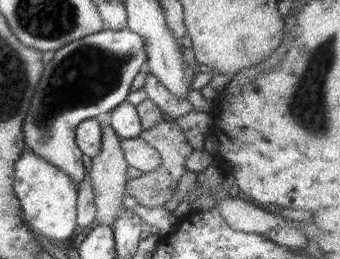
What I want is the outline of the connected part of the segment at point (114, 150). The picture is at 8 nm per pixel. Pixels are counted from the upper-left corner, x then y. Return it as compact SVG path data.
M105 123L99 124L101 128L100 151L97 155L87 161L87 173L91 181L93 190L93 205L95 205L95 223L97 225L107 225L111 228L117 213L126 207L125 197L127 196L125 183L128 181L125 173L128 168L128 163L124 160L121 147L119 146L120 139L117 138L115 131Z

